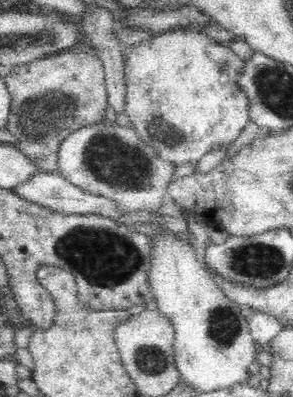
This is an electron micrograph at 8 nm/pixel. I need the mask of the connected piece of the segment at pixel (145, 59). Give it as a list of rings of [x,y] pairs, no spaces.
[[[178,29],[176,31],[164,32],[162,34],[156,34],[154,38],[138,42],[128,48],[125,52],[125,67],[124,67],[124,83],[126,84],[126,109],[133,127],[140,136],[140,139],[151,145],[158,152],[160,158],[173,163],[178,168],[180,165],[186,165],[188,162],[198,163],[204,155],[212,151],[212,147],[227,147],[229,148],[242,133],[242,129],[246,127],[246,123],[250,121],[249,111],[250,102],[248,96],[242,86],[239,84],[240,75],[244,69],[244,60],[240,59],[238,55],[234,54],[230,50],[229,46],[225,46],[220,42],[214,41],[211,37],[204,35],[200,31],[185,31]]]

